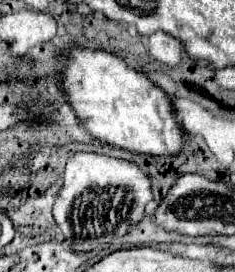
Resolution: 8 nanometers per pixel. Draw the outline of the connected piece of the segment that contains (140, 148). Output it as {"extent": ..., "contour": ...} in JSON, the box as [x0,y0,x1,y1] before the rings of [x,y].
{"extent":[63,47,187,155],"contour":[[[81,47],[71,49],[67,55],[67,61],[69,63],[65,69],[63,87],[69,93],[71,107],[75,109],[77,117],[83,121],[83,125],[93,137],[113,147],[119,147],[131,153],[143,153],[143,155],[177,155],[183,149],[187,135],[175,117],[173,101],[169,99],[167,93],[163,93],[161,87],[151,83],[145,73],[127,65],[117,55],[101,51],[101,49],[81,49]]]}

